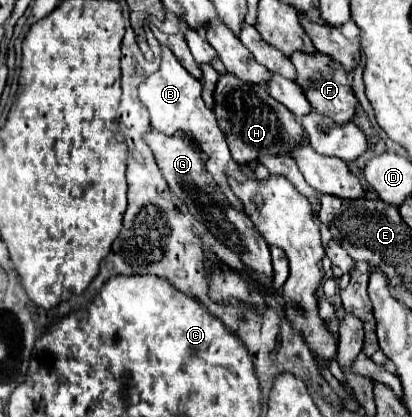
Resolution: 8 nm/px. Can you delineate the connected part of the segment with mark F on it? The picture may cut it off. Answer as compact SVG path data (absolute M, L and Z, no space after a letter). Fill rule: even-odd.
M294 52L290 56L294 68L296 68L296 84L302 88L304 96L308 98L312 110L326 114L330 118L334 118L338 124L344 124L352 118L354 108L358 104L354 92L352 92L352 76L342 68L340 62L336 62L334 58L322 54L322 52Z

